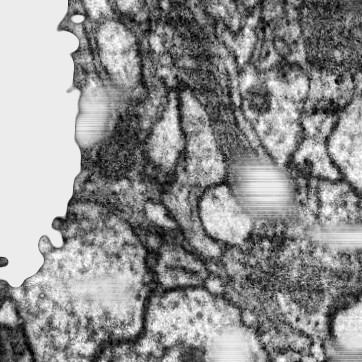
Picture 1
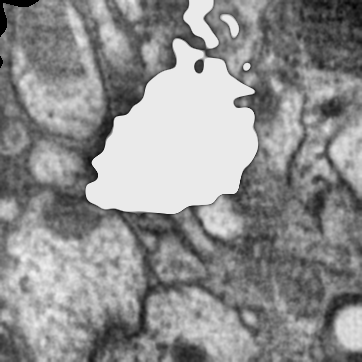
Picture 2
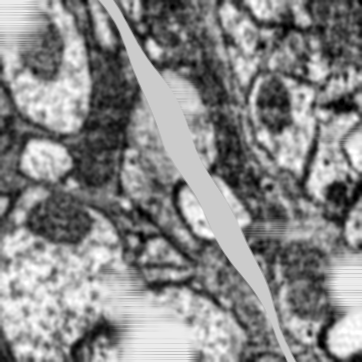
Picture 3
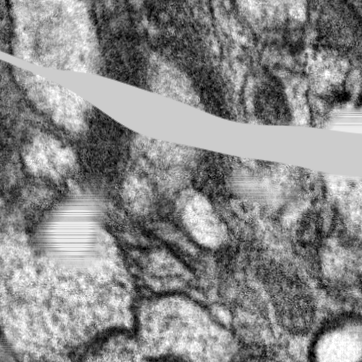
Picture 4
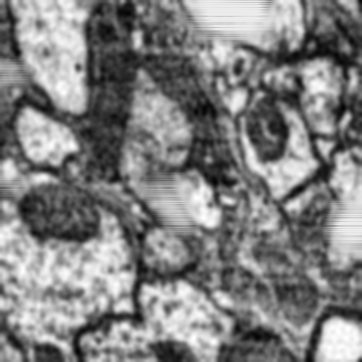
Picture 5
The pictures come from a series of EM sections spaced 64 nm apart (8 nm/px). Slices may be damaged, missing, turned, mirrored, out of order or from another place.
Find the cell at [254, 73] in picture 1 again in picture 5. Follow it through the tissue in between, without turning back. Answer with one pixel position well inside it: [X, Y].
[277, 146]

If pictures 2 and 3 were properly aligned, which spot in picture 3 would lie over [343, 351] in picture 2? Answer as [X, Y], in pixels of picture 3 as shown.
[347, 349]

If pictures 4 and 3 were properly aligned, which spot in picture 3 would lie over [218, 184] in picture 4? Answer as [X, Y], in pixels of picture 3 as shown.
[230, 166]

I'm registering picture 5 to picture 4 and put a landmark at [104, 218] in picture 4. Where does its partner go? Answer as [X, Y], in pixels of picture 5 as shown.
[110, 199]

